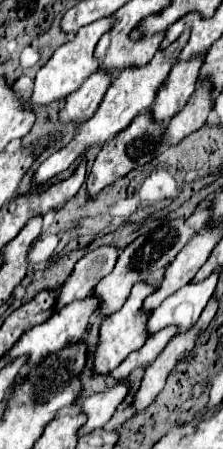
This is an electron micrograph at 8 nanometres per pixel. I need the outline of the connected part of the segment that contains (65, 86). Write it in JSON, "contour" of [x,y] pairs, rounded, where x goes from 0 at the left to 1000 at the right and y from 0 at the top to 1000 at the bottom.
{"contour":[[[493,42],[377,56],[323,91],[287,96],[278,105],[260,105],[242,114],[242,122],[215,131],[215,140],[161,163],[161,189],[152,189],[152,203],[135,216],[143,234],[224,234],[242,225],[287,225],[314,207],[359,198],[359,189],[386,180],[386,171],[404,171],[439,154],[439,140],[422,136],[422,105],[439,96],[439,82],[457,82],[457,73],[475,73],[475,56],[493,56]]]}

